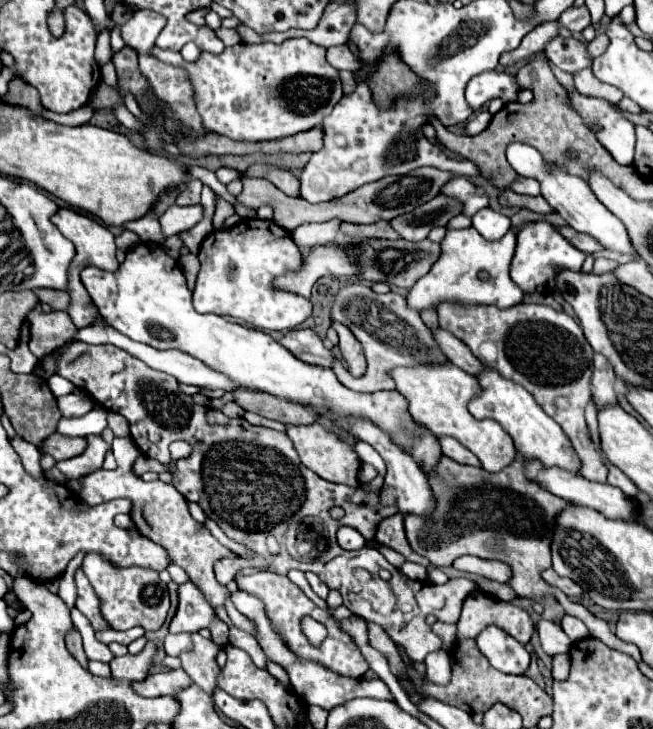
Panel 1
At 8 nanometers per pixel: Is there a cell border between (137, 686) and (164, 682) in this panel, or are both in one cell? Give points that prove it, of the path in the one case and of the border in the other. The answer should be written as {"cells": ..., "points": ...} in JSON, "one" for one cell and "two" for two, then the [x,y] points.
{"cells":"one","points":[[138,686],[150,681]]}

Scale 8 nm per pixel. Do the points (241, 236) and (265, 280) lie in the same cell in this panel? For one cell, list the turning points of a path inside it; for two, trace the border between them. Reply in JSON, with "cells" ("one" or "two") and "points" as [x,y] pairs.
{"cells":"one","points":[[252,256]]}

